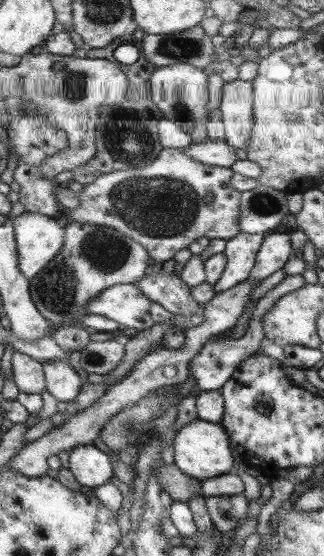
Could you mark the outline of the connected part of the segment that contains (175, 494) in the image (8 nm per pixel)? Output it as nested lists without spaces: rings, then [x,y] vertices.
[[[162,465],[154,469],[154,478],[170,494],[173,503],[191,501],[190,497],[201,496],[201,481],[193,477],[187,477],[182,470],[171,465]]]

